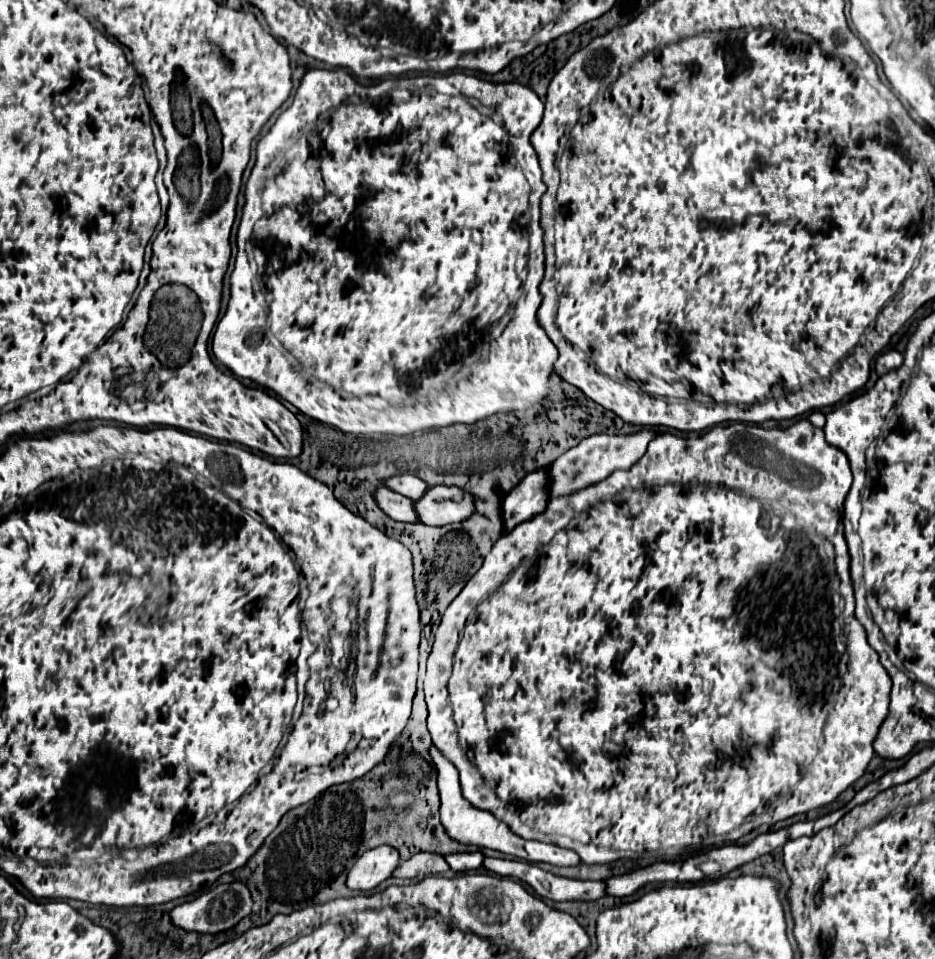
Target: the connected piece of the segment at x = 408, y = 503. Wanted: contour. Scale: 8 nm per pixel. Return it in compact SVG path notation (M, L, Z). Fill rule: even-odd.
M377 486L377 490L373 492L373 498L377 502L377 506L391 518L397 522L417 522L417 512L413 508L413 500L389 490L387 486Z

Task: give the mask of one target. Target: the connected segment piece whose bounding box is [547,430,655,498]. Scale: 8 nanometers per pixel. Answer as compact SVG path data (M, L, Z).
M641 430L641 432L631 434L631 436L595 434L595 436L589 436L589 438L581 440L575 448L571 448L563 456L559 456L547 468L547 474L551 474L549 476L549 498L559 498L559 496L565 496L565 494L573 494L581 488L597 484L597 482L605 480L607 476L611 476L615 470L629 470L629 466L633 466L641 458L641 454L645 454L647 444L653 438L655 438L655 434L651 430Z

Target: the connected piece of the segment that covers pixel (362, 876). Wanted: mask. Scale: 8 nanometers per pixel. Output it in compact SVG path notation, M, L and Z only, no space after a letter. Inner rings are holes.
M377 846L365 852L347 876L347 886L351 890L369 892L375 890L383 880L387 880L399 866L399 854L391 846Z

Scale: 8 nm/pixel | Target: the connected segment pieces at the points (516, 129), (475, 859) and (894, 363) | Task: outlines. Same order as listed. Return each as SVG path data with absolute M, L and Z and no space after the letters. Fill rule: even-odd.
M311 70L301 80L293 104L285 112L281 112L269 134L261 138L257 146L257 162L245 188L247 202L237 232L237 258L231 274L231 300L225 316L215 328L213 354L239 378L247 378L261 386L267 386L309 418L353 434L409 434L457 422L473 424L503 410L525 410L547 396L549 374L553 372L553 362L557 360L553 342L547 338L545 330L537 322L537 308L541 304L537 286L541 282L539 278L543 276L541 263L545 258L543 230L540 226L540 201L547 187L543 184L542 170L529 136L541 124L543 102L531 88L517 82L494 84L463 72L430 77L400 77L392 82L385 80L381 82L381 86L375 88L381 88L381 92L370 92L367 87L355 82L345 70ZM351 96L357 96L359 100L351 102ZM473 106L487 107L487 116ZM499 138L508 138L510 154L507 148L499 144ZM513 154L517 160L521 160L521 166L513 158ZM527 224L531 280L525 282L527 254L525 246L521 244L527 236ZM265 326L269 326L269 334L273 334L273 338L281 342L281 350L265 350Z
M463 852L463 854L449 854L445 856L449 868L453 872L467 872L467 870L477 870L483 864L483 854L481 852Z
M889 350L889 352L885 352L885 354L881 354L877 358L875 370L877 370L879 376L883 376L883 374L887 374L891 370L897 370L901 364L903 364L903 354L899 354L897 350Z

